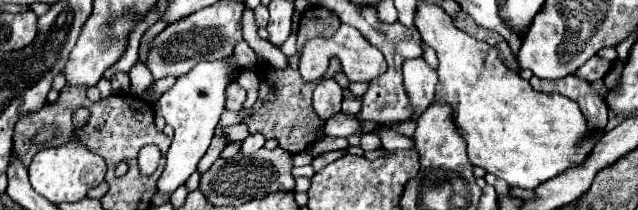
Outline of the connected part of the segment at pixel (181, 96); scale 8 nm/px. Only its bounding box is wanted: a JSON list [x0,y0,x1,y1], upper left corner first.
[153,58,233,194]

